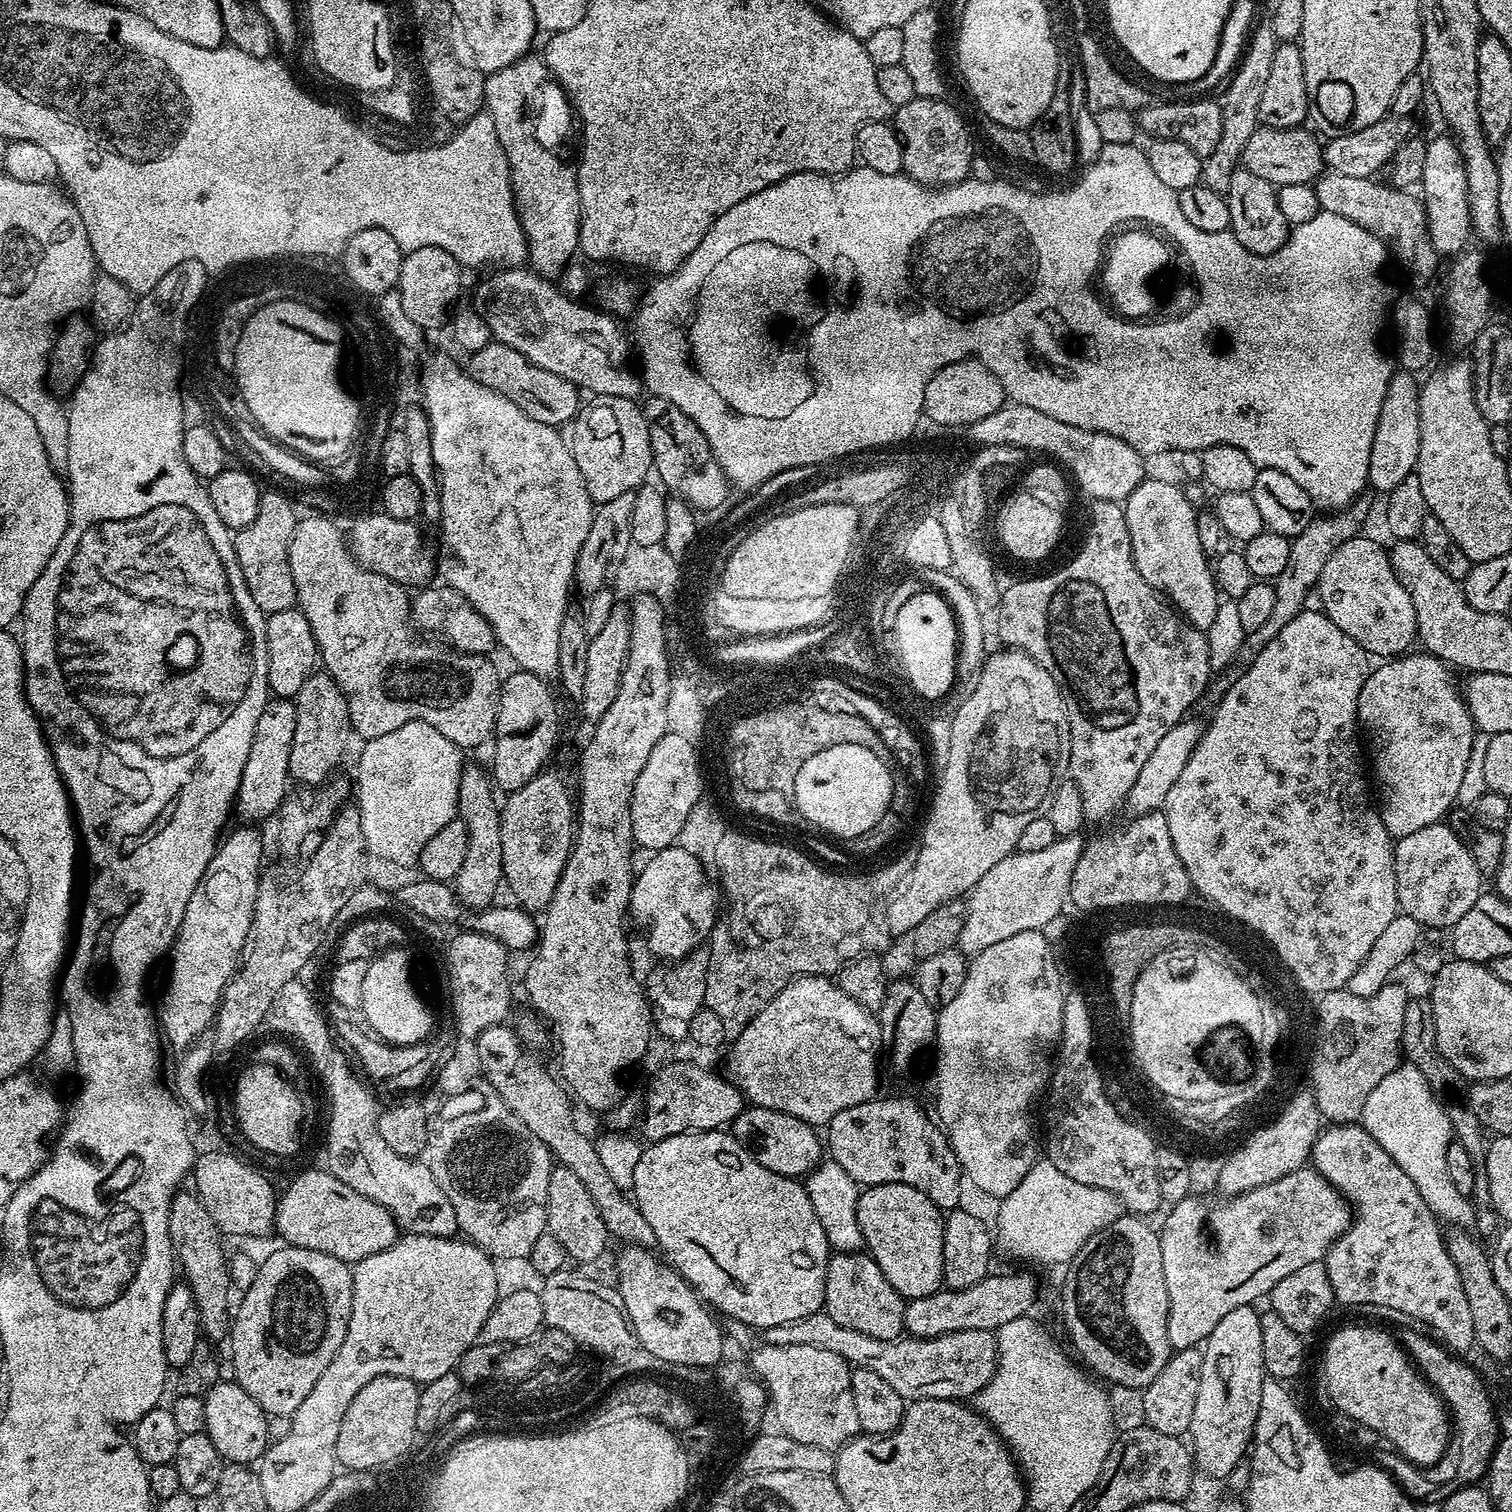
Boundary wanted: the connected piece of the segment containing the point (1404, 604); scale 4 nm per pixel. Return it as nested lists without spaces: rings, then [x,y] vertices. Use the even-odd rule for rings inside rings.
[[[1367,534],[1342,542],[1342,546],[1326,558],[1318,593],[1324,615],[1331,618],[1338,630],[1350,634],[1350,638],[1354,638],[1354,642],[1373,657],[1399,657],[1407,653],[1412,640],[1414,644],[1417,639],[1414,602],[1410,602],[1406,586],[1402,586],[1394,574],[1389,549],[1371,540]]]

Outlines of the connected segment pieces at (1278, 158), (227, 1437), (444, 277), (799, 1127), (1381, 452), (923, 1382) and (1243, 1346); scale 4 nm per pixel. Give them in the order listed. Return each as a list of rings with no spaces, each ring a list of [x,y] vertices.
[[[1257,126],[1246,142],[1242,166],[1258,178],[1266,178],[1271,184],[1312,184],[1325,171],[1324,144],[1315,131],[1307,127],[1265,128]]]
[[[219,1382],[204,1396],[204,1405],[206,1406],[206,1426],[204,1431],[207,1432],[210,1442],[218,1450],[218,1454],[223,1456],[229,1464],[251,1465],[259,1461],[269,1446],[268,1439],[268,1416],[242,1390],[242,1386],[235,1382]]]
[[[422,246],[407,253],[402,262],[398,285],[407,317],[425,330],[438,327],[443,320],[445,323],[457,303],[455,300],[460,296],[460,272],[462,273],[462,266],[454,258],[454,254],[438,246]]]
[[[746,1106],[734,1121],[736,1140],[759,1164],[766,1166],[766,1170],[774,1170],[774,1174],[793,1178],[807,1177],[821,1163],[822,1140],[816,1137],[816,1132],[817,1129],[806,1121],[773,1108]]]
[[[1407,370],[1393,371],[1386,398],[1382,398],[1382,410],[1378,414],[1374,430],[1367,478],[1367,483],[1371,487],[1373,484],[1381,494],[1392,492],[1400,482],[1416,471],[1420,445],[1420,384],[1416,379]]]
[[[823,1310],[814,1314],[806,1314],[806,1318],[798,1318],[789,1324],[767,1329],[763,1336],[763,1343],[774,1346],[810,1346],[813,1344],[821,1350],[831,1350],[834,1354],[841,1356],[852,1368],[874,1370],[874,1374],[879,1374],[889,1386],[894,1386],[894,1390],[898,1390],[898,1394],[908,1402],[914,1400],[967,1401],[976,1393],[981,1392],[990,1382],[990,1378],[996,1372],[998,1359],[995,1331],[962,1330],[934,1338],[908,1336],[899,1340],[879,1340],[870,1338],[870,1334],[862,1334],[862,1330],[850,1330],[850,1326],[842,1326],[839,1322],[834,1322],[834,1318],[830,1318]]]
[[[1251,1304],[1238,1306],[1238,1310],[1230,1310],[1202,1345],[1204,1357],[1198,1378],[1198,1398],[1194,1402],[1194,1418],[1190,1418],[1187,1435],[1190,1439],[1190,1451],[1197,1469],[1200,1468],[1217,1482],[1249,1455],[1252,1435],[1256,1432],[1258,1422],[1258,1406],[1262,1402],[1262,1386],[1266,1379],[1262,1362],[1262,1322],[1260,1312]]]

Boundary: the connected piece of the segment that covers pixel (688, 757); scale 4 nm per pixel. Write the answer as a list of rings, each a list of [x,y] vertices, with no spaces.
[[[669,731],[650,750],[650,758],[634,782],[634,794],[630,806],[632,819],[632,839],[637,845],[648,848],[649,853],[670,848],[676,842],[679,831],[684,826],[684,816],[696,799],[700,780],[697,780],[697,758],[694,746],[681,735]]]

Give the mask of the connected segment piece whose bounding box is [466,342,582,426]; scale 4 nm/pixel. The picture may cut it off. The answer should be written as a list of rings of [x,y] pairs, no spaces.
[[[499,342],[482,346],[482,350],[471,353],[467,357],[466,371],[469,376],[482,386],[510,398],[514,406],[518,406],[530,418],[543,424],[553,426],[567,425],[582,407],[581,389],[558,374],[550,374],[550,370],[542,370],[542,366],[534,366],[518,350]]]

